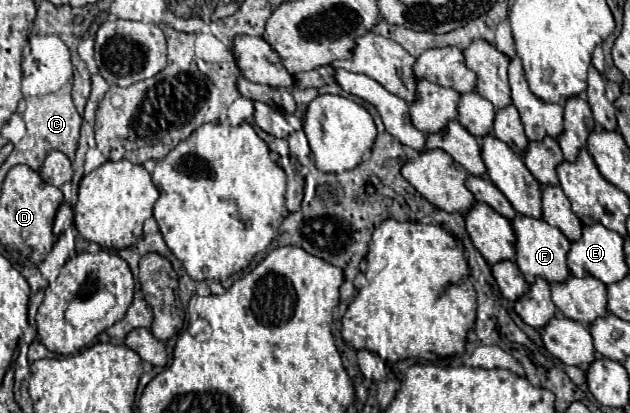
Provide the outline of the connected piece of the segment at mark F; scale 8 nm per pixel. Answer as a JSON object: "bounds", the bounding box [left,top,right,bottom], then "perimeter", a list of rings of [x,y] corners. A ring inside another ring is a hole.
{"bounds":[512,215,570,283],"perimeter":[[[516,215],[512,221],[512,229],[516,235],[516,265],[528,283],[532,283],[536,277],[544,277],[546,281],[554,283],[554,281],[564,281],[570,275],[566,265],[570,241],[564,237],[560,229],[548,225],[542,219],[526,215]]]}

